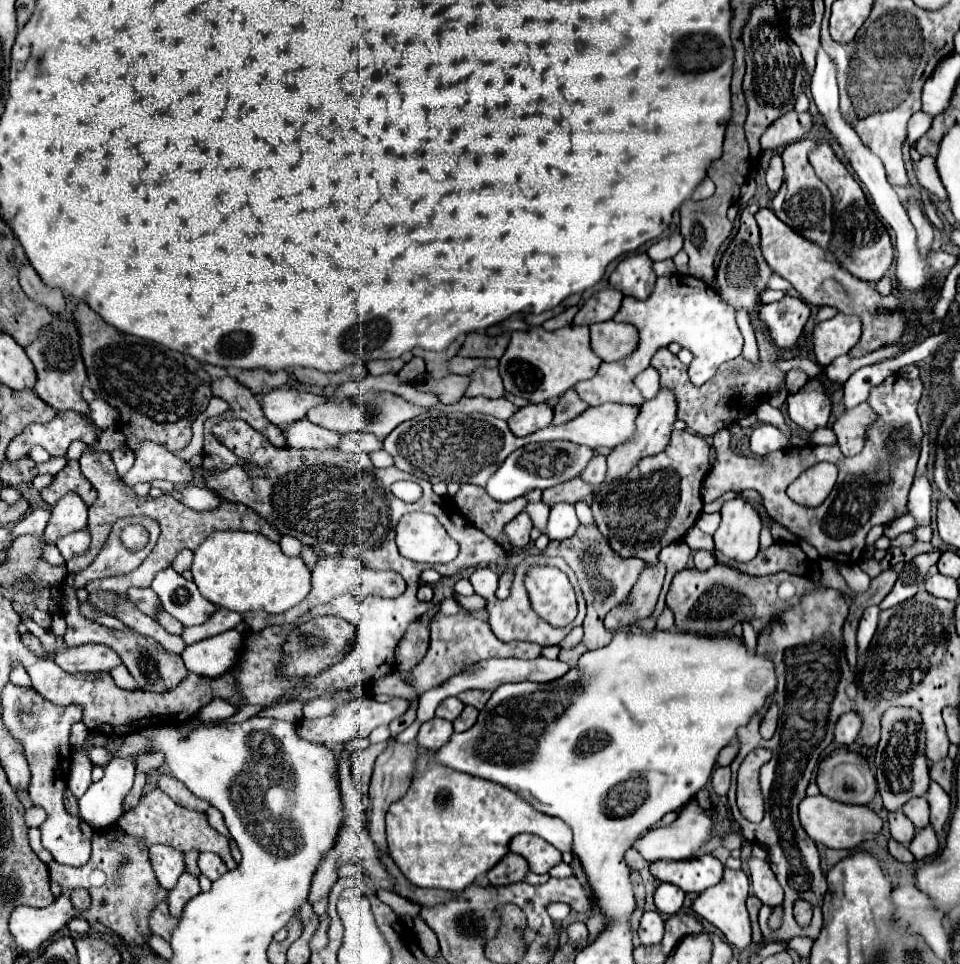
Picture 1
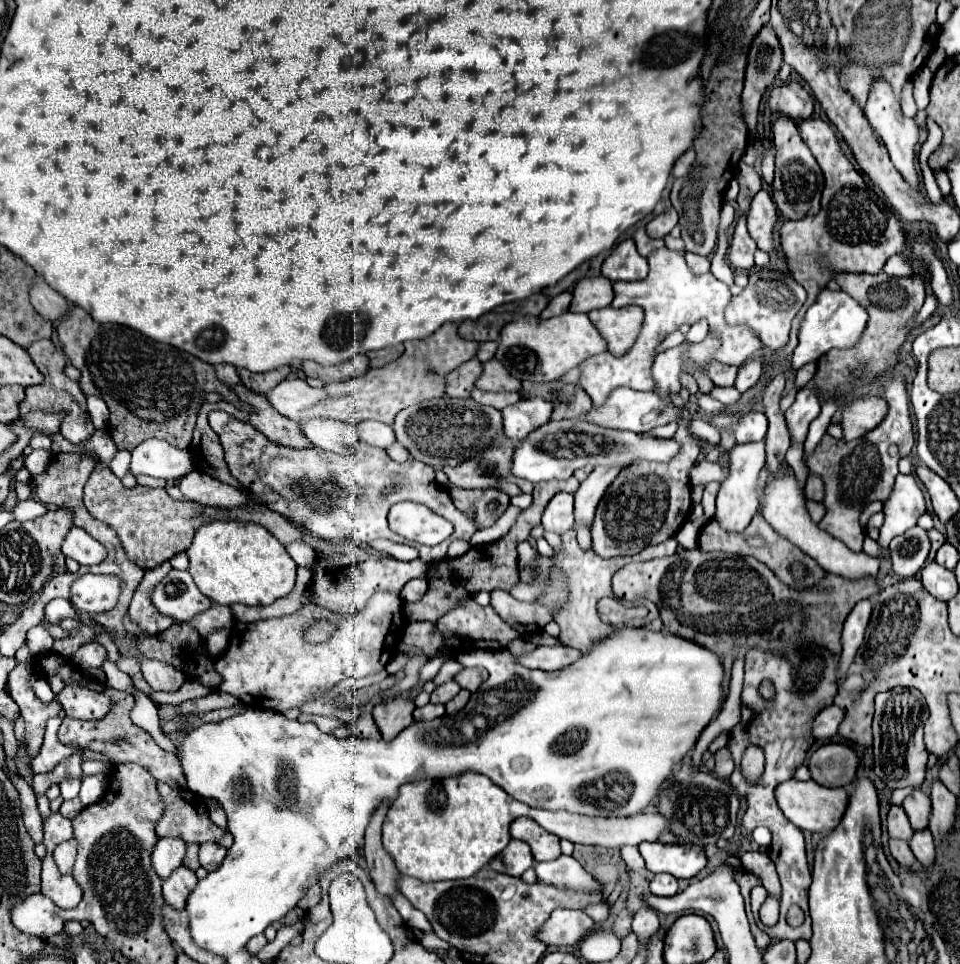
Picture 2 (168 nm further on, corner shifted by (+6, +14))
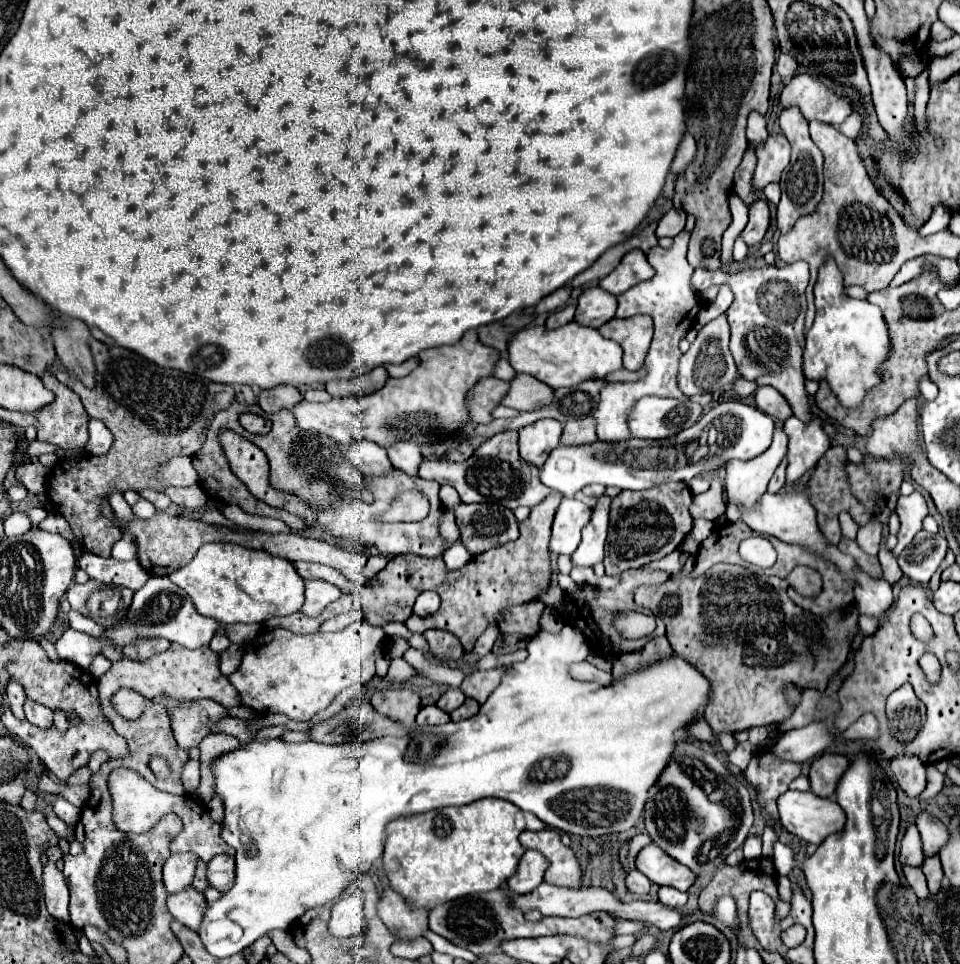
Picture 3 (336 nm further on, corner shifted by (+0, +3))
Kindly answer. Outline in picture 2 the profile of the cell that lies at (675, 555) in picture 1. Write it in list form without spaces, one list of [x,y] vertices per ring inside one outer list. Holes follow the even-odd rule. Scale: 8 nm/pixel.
[[[570,529],[568,533],[562,535],[562,543],[564,543],[564,555],[556,555],[554,559],[554,565],[568,577],[568,599],[564,603],[564,607],[554,615],[554,621],[562,627],[562,633],[560,633],[560,641],[568,647],[574,647],[582,653],[588,653],[600,639],[606,639],[608,635],[612,635],[616,629],[602,623],[598,613],[596,613],[596,601],[606,597],[606,595],[612,595],[612,587],[610,587],[610,581],[612,581],[612,575],[622,569],[626,563],[630,561],[650,561],[654,557],[666,557],[666,555],[674,555],[676,553],[676,539],[670,537],[668,541],[660,543],[660,545],[648,545],[646,549],[642,549],[638,555],[634,557],[618,557],[618,559],[602,559],[598,557],[592,549],[590,551],[582,551],[578,547],[578,541],[576,541],[576,533]]]

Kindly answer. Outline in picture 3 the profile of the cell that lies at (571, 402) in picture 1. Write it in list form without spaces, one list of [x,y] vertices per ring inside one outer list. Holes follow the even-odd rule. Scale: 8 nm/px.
[[[592,416],[580,418],[580,420],[570,420],[564,424],[562,432],[562,444],[592,444],[596,442],[596,420]]]

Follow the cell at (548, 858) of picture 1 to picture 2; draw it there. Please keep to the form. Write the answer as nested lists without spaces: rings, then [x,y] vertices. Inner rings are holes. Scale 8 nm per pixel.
[[[520,817],[510,825],[510,835],[514,839],[522,839],[530,845],[532,855],[536,861],[552,861],[556,859],[560,853],[560,839],[546,833],[546,829],[542,829],[534,819],[528,817]]]

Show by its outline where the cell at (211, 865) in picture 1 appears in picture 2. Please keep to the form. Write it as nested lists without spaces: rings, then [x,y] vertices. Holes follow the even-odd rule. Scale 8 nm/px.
[[[202,843],[200,845],[200,863],[206,871],[214,871],[222,865],[226,857],[226,849],[216,843]]]

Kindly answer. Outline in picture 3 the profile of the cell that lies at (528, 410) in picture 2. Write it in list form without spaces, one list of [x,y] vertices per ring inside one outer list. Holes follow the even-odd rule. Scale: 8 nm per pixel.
[[[552,418],[538,420],[530,426],[524,426],[518,430],[518,446],[520,446],[520,456],[534,466],[544,464],[548,458],[548,452],[560,444],[560,434],[562,434],[562,424]]]

